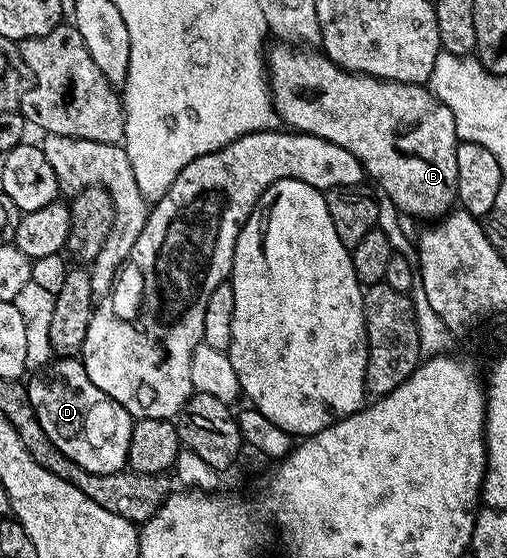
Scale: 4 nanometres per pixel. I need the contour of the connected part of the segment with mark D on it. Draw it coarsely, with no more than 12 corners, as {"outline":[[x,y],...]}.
{"outline":[[74,356],[29,375],[52,444],[80,468],[128,466],[136,419]]}

